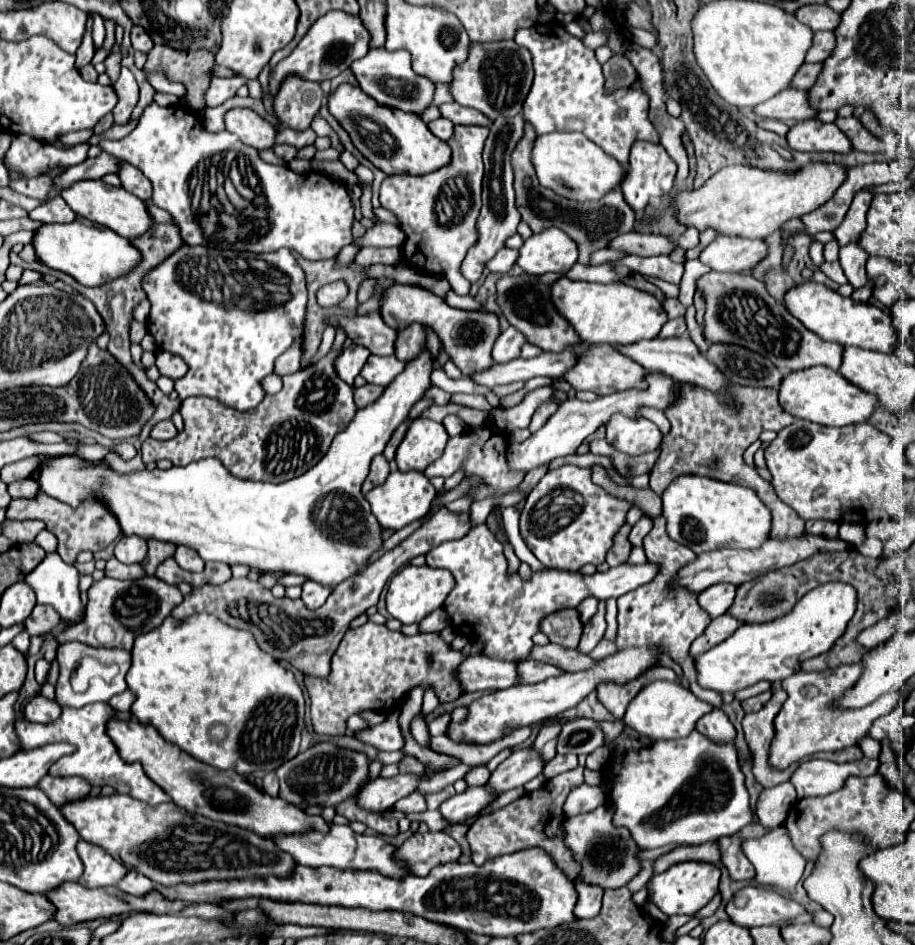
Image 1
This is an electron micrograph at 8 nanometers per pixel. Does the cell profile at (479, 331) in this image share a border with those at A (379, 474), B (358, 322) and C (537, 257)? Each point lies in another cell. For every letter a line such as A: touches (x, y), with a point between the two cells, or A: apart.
A: apart
B: touches (386, 323)
C: apart

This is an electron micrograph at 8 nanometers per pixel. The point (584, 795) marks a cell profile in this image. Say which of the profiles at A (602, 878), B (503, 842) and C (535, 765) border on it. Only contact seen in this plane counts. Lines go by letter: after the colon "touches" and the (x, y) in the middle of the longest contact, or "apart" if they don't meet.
A: touches (586, 812)
B: touches (568, 796)
C: apart

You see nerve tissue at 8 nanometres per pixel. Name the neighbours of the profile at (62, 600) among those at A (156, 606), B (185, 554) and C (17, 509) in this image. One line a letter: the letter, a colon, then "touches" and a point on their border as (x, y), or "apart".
A: touches (80, 620)
B: apart
C: touches (62, 558)

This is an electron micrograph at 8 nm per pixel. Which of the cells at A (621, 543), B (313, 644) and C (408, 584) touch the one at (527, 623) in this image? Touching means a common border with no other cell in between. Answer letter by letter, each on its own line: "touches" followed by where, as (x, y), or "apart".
A: touches (617, 565)
B: touches (446, 540)
C: touches (452, 577)

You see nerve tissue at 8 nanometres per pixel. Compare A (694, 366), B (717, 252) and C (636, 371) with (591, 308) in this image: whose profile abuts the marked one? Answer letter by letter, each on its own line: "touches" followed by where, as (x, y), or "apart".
A: touches (636, 341)
B: apart
C: touches (603, 343)

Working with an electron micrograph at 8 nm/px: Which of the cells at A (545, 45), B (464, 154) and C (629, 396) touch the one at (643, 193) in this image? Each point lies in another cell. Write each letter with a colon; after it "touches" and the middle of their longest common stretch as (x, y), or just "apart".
A: touches (633, 143)
B: apart
C: apart

